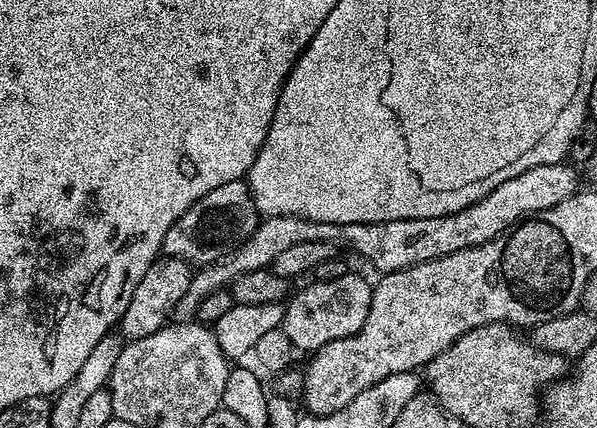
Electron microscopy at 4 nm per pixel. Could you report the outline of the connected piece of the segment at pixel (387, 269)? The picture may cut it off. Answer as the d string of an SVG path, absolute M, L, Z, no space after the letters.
M570 163L532 167L500 183L500 187L496 187L476 203L464 207L464 211L439 217L377 221L371 225L320 223L316 219L300 219L296 215L262 217L254 234L237 251L228 254L223 261L201 266L195 272L193 279L188 283L188 291L184 291L184 299L176 303L173 316L179 322L191 320L197 314L200 303L204 303L204 298L212 295L212 291L227 288L236 278L248 271L267 268L274 262L276 255L299 243L328 243L331 247L343 245L344 248L359 253L368 264L375 265L379 274L395 273L397 269L411 269L414 265L428 263L444 255L452 255L452 251L480 247L496 239L496 235L500 235L504 230L526 220L528 215L548 211L548 207L556 207L556 203L579 192L577 172L579 173L579 170Z

